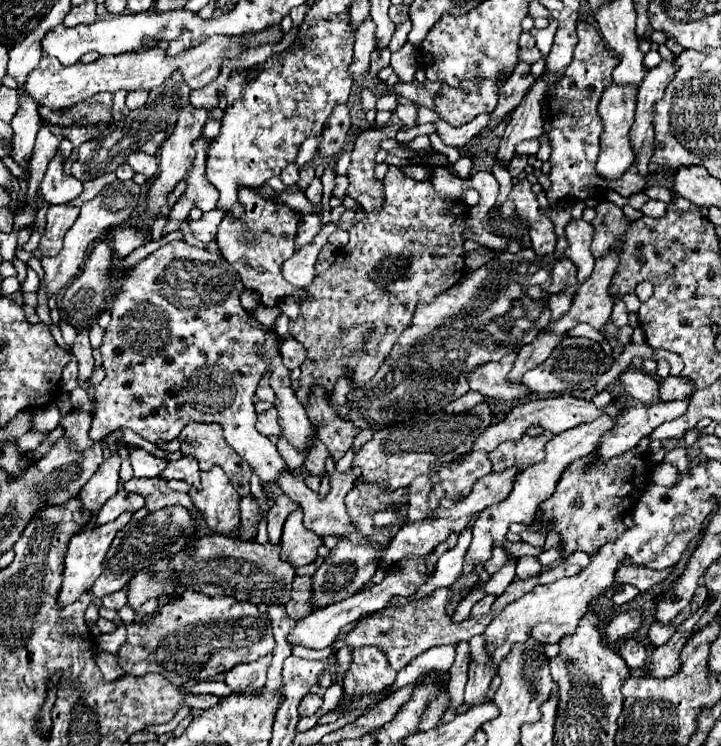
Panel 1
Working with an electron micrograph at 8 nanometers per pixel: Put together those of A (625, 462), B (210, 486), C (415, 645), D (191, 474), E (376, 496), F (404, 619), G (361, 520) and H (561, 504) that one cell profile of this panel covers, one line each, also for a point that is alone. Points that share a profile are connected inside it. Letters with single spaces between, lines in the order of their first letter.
A H
B
C F
D
E G

